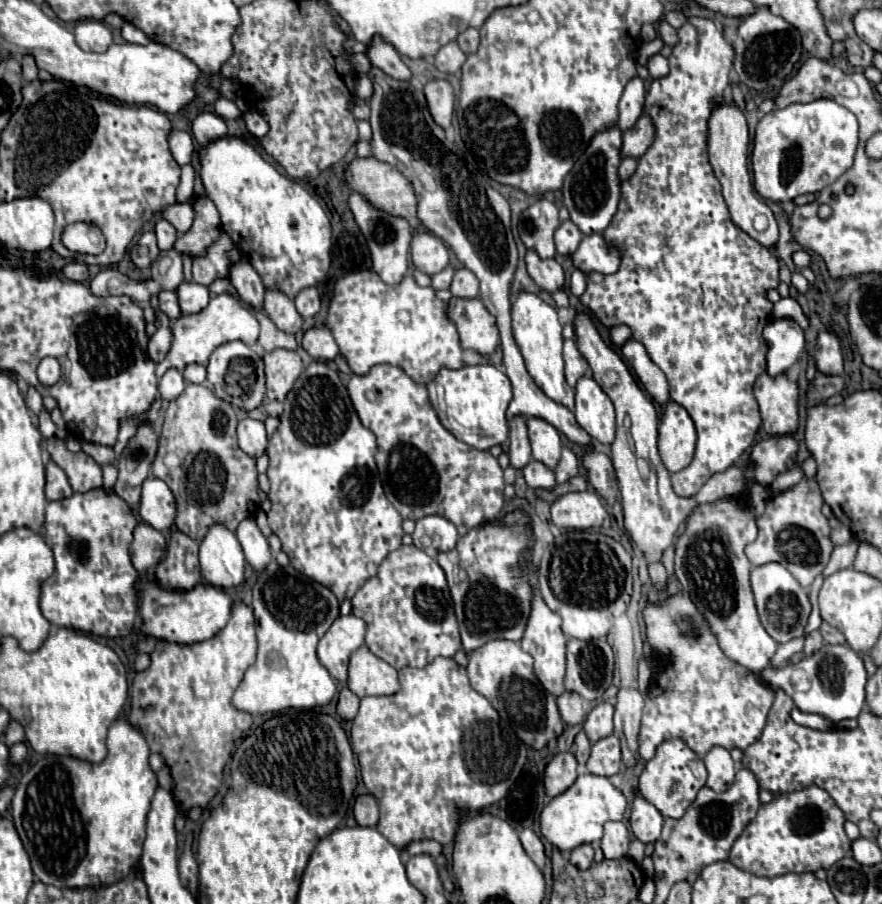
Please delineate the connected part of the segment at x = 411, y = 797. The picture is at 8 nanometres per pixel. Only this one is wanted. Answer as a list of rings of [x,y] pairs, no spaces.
[[[435,658],[431,664],[427,664],[425,668],[401,668],[399,670],[399,680],[401,680],[401,690],[393,696],[365,696],[361,698],[361,706],[359,706],[359,712],[353,720],[353,726],[351,726],[351,746],[353,746],[353,752],[357,754],[359,758],[359,766],[361,766],[361,778],[363,778],[363,784],[367,786],[367,790],[371,794],[375,794],[375,800],[379,804],[379,810],[381,810],[381,818],[379,818],[379,824],[377,824],[377,830],[399,850],[403,850],[409,842],[415,842],[415,840],[435,840],[439,842],[441,846],[447,846],[453,842],[455,838],[455,832],[459,828],[459,824],[463,822],[463,818],[469,818],[469,816],[475,816],[477,812],[481,812],[483,808],[499,802],[507,792],[509,788],[515,784],[515,780],[519,778],[521,774],[521,768],[525,764],[525,754],[527,754],[527,746],[525,744],[519,744],[519,748],[509,748],[503,738],[501,738],[501,728],[499,728],[499,714],[497,710],[489,704],[489,700],[485,696],[481,696],[479,692],[475,692],[471,686],[469,686],[469,680],[467,680],[467,670],[463,666],[459,666],[453,658]]]

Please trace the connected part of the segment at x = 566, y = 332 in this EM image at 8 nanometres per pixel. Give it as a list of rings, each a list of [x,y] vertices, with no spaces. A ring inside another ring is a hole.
[[[557,308],[559,312],[559,320],[563,324],[563,336],[571,338],[573,334],[573,310],[571,308]]]

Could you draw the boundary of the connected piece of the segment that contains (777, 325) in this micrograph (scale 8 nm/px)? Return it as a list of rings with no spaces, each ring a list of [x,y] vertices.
[[[771,320],[763,338],[767,342],[767,374],[779,376],[787,372],[801,356],[805,348],[803,330],[793,320]]]

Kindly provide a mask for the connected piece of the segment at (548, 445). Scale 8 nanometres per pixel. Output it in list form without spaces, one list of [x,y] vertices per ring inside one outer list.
[[[527,418],[529,442],[533,448],[533,458],[543,462],[547,468],[555,470],[561,458],[561,438],[559,432],[543,418]]]

